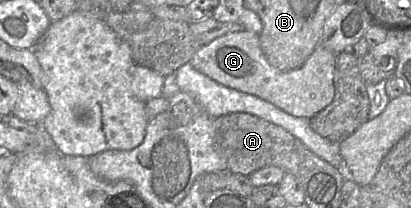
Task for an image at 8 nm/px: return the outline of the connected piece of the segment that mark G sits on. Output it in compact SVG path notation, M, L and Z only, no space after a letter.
M243 30L227 33L201 46L190 63L195 70L225 87L254 95L292 116L311 118L333 100L335 56L319 45L300 68L281 71L266 59L259 34Z

